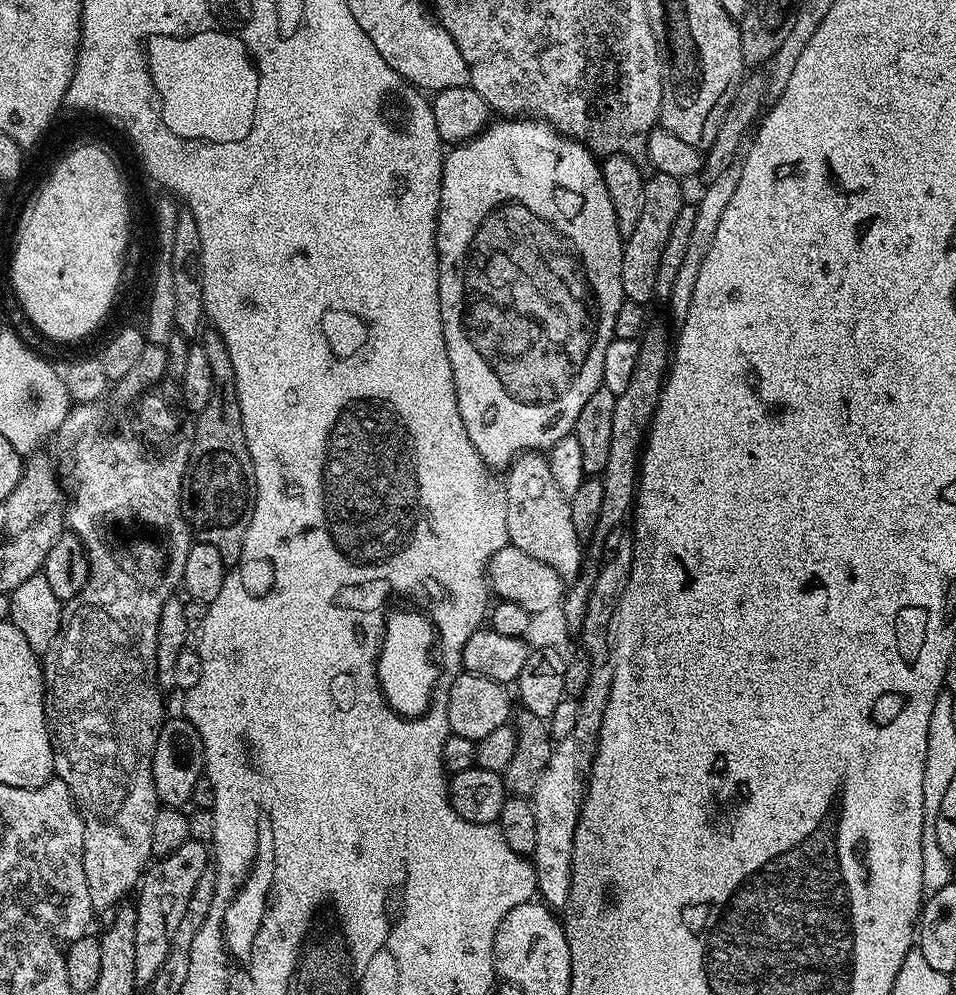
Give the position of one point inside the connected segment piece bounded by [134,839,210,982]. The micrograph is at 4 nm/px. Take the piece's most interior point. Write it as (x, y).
(165, 888)

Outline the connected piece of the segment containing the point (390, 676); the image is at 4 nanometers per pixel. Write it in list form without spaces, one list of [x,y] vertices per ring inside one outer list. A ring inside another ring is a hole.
[[[400,608],[397,612],[387,613],[380,642],[380,655],[376,661],[376,677],[380,679],[380,691],[388,699],[388,705],[399,716],[409,718],[423,716],[428,711],[428,706],[432,703],[432,691],[438,679],[438,664],[434,659],[434,645],[437,643],[438,633],[423,611],[412,608]]]

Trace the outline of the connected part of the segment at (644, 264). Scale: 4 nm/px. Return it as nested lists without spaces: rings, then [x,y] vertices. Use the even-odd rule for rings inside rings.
[[[661,172],[649,175],[645,179],[642,218],[638,218],[638,226],[634,226],[634,234],[630,234],[624,240],[620,281],[625,300],[647,305],[648,299],[656,296],[658,262],[662,262],[662,250],[666,250],[666,242],[670,238],[670,230],[674,230],[678,212],[686,204],[680,184],[681,181],[677,177]]]

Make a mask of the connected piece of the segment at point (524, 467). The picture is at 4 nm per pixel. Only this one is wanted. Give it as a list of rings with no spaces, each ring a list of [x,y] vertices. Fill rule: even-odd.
[[[523,452],[517,456],[506,469],[502,484],[504,489],[504,505],[506,506],[506,530],[508,531],[508,543],[513,544],[518,550],[526,550],[530,558],[538,558],[546,566],[550,566],[565,582],[571,582],[580,575],[581,567],[586,555],[582,547],[582,537],[578,530],[574,530],[574,522],[570,518],[569,497],[558,490],[554,478],[550,475],[547,455],[540,452]]]

